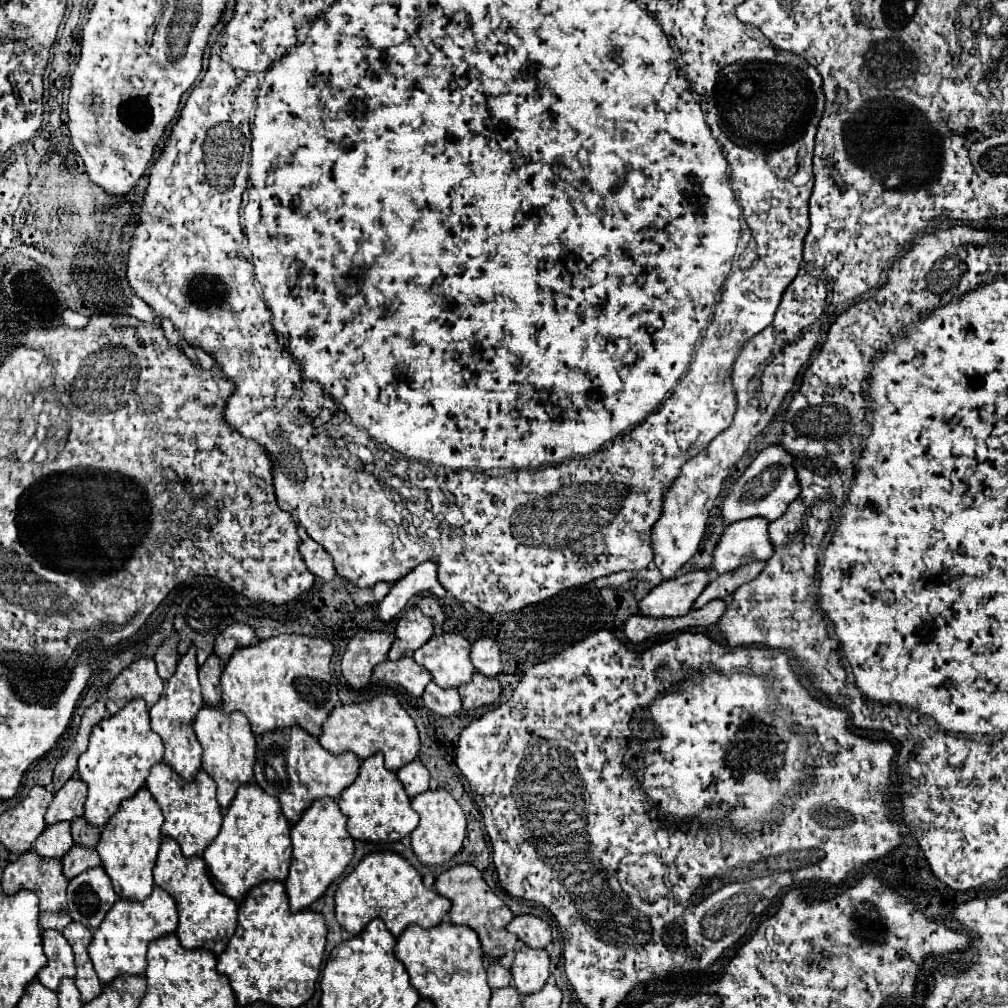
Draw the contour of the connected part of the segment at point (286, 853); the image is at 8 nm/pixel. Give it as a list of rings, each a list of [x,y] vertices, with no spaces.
[[[252,783],[242,785],[224,813],[222,829],[216,839],[204,851],[204,861],[210,875],[218,881],[214,887],[240,901],[250,887],[256,887],[268,879],[284,881],[290,867],[290,823],[280,811],[280,801],[260,791]]]

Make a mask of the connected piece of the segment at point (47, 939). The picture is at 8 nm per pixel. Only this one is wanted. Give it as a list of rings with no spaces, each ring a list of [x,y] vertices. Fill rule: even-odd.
[[[42,931],[44,939],[44,953],[48,957],[46,967],[42,967],[38,979],[44,983],[48,989],[56,991],[58,983],[62,977],[74,977],[76,967],[74,967],[74,953],[70,943],[62,937],[60,931]]]

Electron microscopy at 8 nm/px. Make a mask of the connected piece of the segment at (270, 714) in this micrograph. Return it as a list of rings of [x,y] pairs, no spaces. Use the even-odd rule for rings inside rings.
[[[296,633],[276,635],[236,649],[220,679],[224,711],[242,711],[252,725],[252,733],[300,725],[318,737],[324,719],[340,703],[330,675],[332,653],[334,645],[328,639]]]

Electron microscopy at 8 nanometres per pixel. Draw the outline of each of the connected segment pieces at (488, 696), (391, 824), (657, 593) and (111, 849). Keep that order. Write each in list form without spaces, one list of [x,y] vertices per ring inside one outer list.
[[[474,673],[472,681],[468,681],[458,691],[462,697],[464,709],[476,709],[496,701],[500,695],[500,685],[498,685],[498,679],[488,679],[480,673]]]
[[[372,755],[360,763],[360,771],[356,781],[346,787],[340,797],[338,805],[348,817],[348,833],[354,839],[364,841],[398,841],[410,835],[418,825],[418,815],[410,807],[410,797],[404,791],[396,773],[384,767],[382,755]]]
[[[708,569],[690,571],[686,575],[662,581],[640,601],[640,611],[650,617],[686,615],[708,583],[710,583]]]
[[[142,787],[132,799],[120,803],[116,815],[112,815],[112,819],[104,825],[96,851],[100,853],[102,867],[110,875],[118,897],[138,901],[138,899],[146,899],[152,893],[154,889],[152,869],[162,841],[162,833],[160,833],[162,823],[164,817],[160,807],[154,803],[152,793],[146,787]]]

